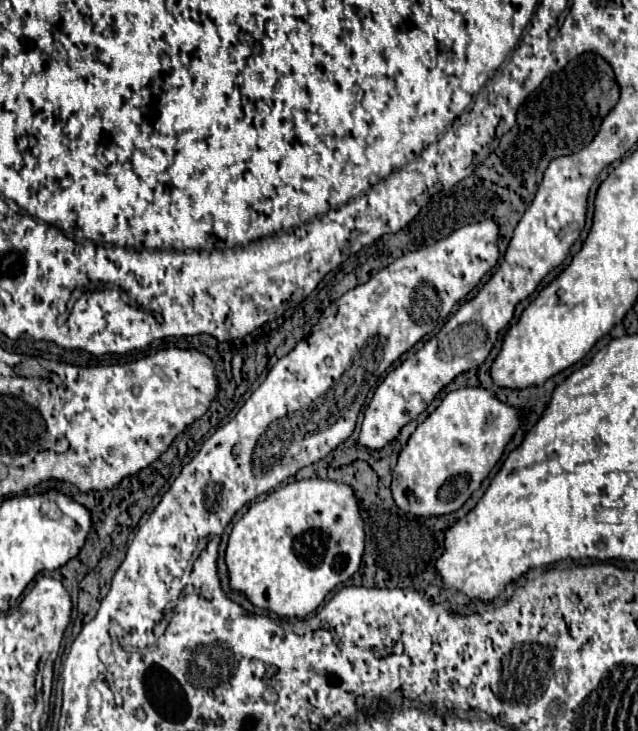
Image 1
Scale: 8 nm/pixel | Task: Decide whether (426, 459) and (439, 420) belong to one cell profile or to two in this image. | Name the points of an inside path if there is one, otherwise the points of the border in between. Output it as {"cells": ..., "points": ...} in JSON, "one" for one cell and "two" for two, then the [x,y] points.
{"cells":"one","points":[[435,448]]}

